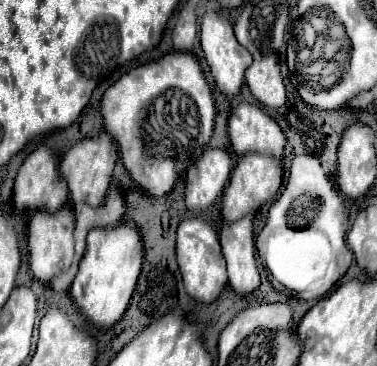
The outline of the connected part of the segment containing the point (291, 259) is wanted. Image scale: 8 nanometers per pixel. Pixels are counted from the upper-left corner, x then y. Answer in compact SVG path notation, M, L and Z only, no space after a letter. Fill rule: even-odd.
M297 156L289 168L289 182L269 208L267 224L257 238L259 256L275 288L291 290L301 300L323 298L353 262L353 252L345 242L347 222L345 198L339 194L335 182L325 176L319 160L315 156Z

